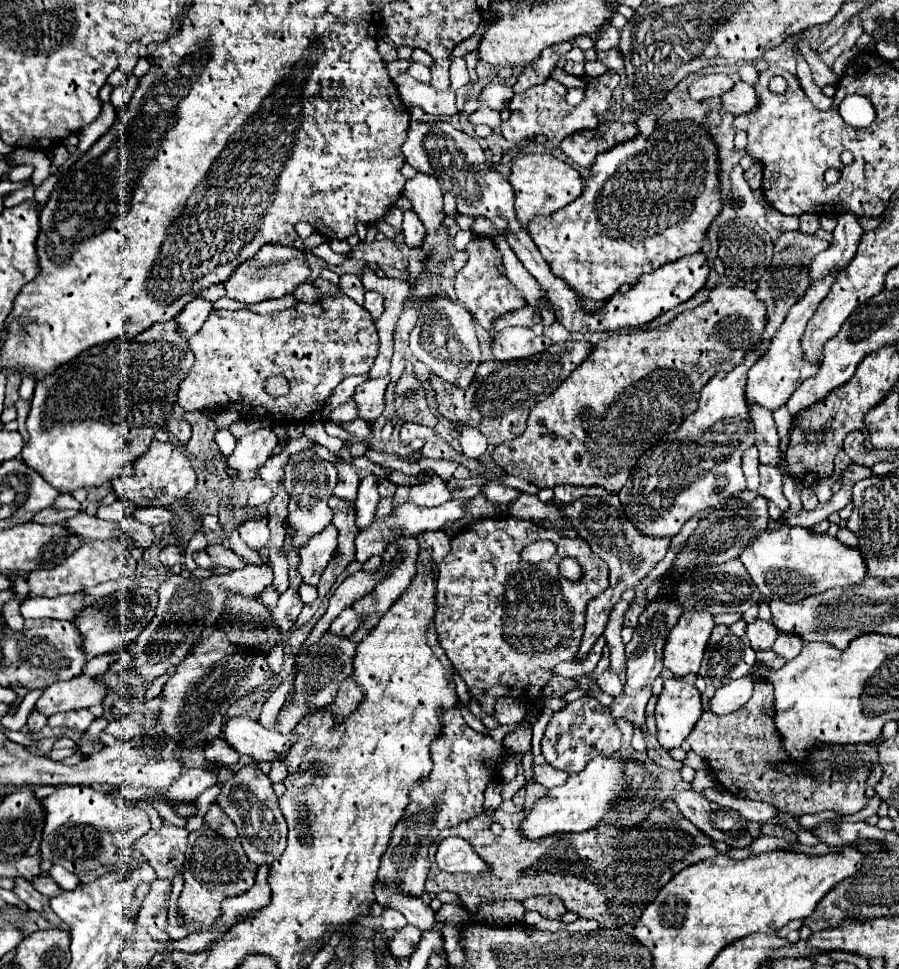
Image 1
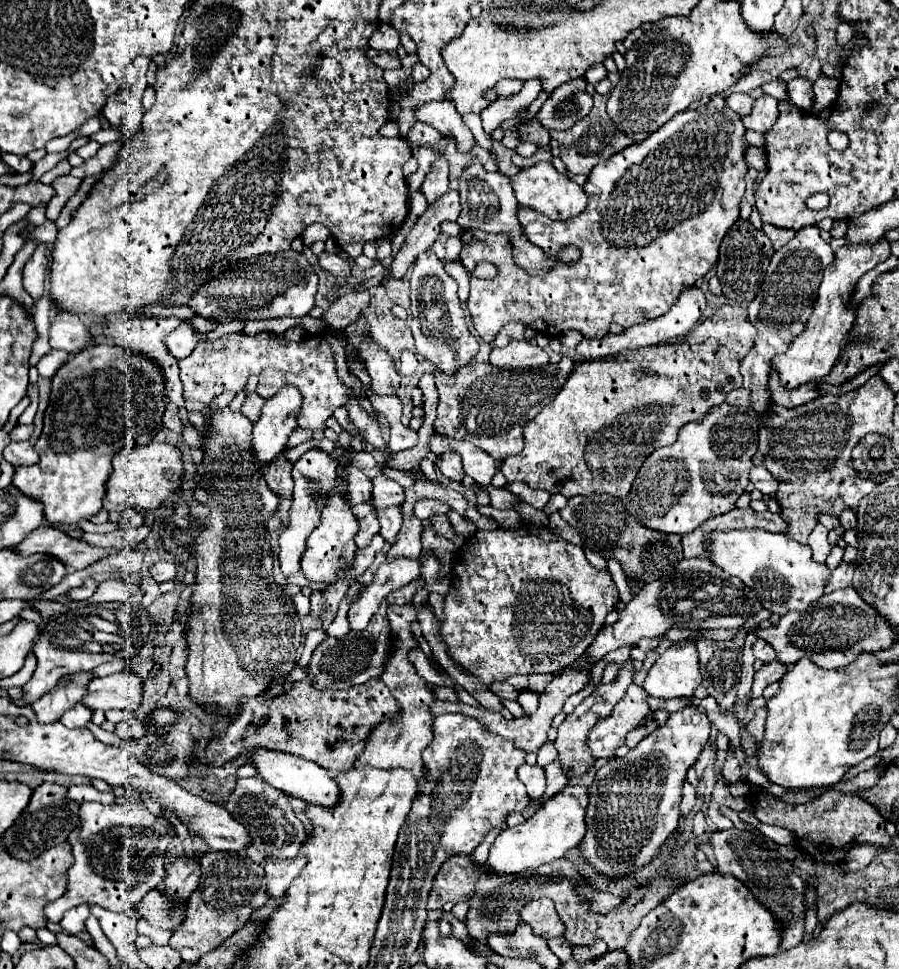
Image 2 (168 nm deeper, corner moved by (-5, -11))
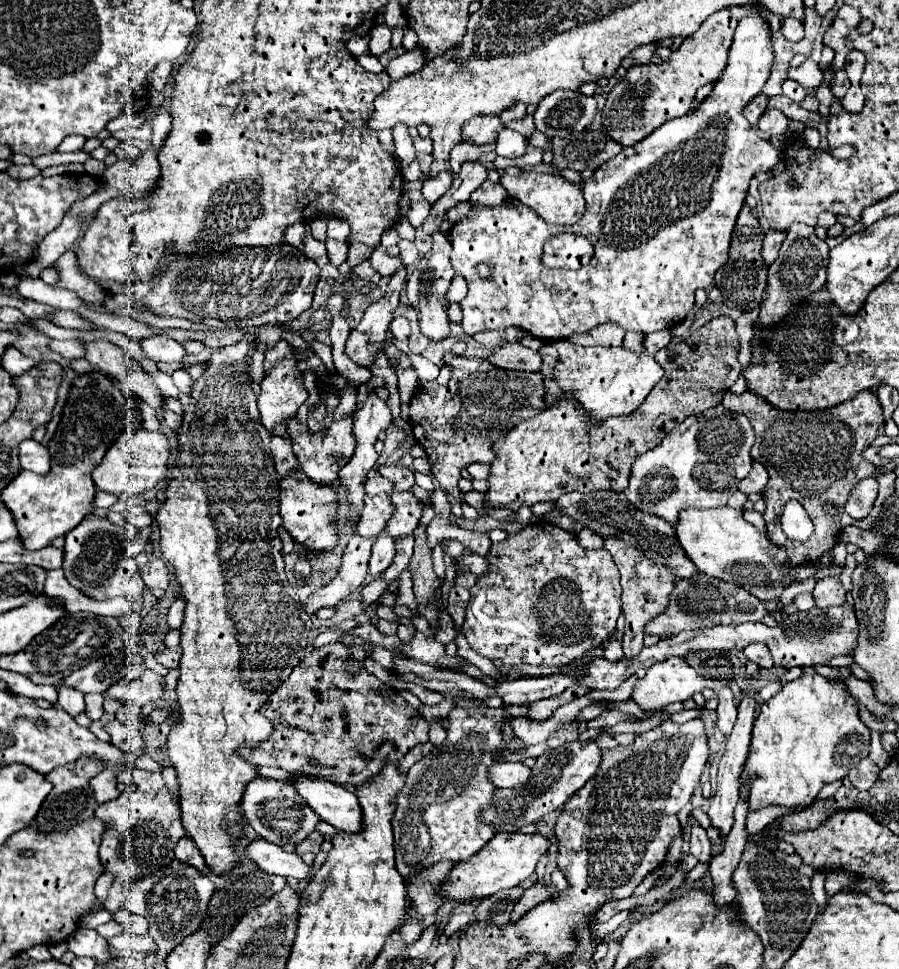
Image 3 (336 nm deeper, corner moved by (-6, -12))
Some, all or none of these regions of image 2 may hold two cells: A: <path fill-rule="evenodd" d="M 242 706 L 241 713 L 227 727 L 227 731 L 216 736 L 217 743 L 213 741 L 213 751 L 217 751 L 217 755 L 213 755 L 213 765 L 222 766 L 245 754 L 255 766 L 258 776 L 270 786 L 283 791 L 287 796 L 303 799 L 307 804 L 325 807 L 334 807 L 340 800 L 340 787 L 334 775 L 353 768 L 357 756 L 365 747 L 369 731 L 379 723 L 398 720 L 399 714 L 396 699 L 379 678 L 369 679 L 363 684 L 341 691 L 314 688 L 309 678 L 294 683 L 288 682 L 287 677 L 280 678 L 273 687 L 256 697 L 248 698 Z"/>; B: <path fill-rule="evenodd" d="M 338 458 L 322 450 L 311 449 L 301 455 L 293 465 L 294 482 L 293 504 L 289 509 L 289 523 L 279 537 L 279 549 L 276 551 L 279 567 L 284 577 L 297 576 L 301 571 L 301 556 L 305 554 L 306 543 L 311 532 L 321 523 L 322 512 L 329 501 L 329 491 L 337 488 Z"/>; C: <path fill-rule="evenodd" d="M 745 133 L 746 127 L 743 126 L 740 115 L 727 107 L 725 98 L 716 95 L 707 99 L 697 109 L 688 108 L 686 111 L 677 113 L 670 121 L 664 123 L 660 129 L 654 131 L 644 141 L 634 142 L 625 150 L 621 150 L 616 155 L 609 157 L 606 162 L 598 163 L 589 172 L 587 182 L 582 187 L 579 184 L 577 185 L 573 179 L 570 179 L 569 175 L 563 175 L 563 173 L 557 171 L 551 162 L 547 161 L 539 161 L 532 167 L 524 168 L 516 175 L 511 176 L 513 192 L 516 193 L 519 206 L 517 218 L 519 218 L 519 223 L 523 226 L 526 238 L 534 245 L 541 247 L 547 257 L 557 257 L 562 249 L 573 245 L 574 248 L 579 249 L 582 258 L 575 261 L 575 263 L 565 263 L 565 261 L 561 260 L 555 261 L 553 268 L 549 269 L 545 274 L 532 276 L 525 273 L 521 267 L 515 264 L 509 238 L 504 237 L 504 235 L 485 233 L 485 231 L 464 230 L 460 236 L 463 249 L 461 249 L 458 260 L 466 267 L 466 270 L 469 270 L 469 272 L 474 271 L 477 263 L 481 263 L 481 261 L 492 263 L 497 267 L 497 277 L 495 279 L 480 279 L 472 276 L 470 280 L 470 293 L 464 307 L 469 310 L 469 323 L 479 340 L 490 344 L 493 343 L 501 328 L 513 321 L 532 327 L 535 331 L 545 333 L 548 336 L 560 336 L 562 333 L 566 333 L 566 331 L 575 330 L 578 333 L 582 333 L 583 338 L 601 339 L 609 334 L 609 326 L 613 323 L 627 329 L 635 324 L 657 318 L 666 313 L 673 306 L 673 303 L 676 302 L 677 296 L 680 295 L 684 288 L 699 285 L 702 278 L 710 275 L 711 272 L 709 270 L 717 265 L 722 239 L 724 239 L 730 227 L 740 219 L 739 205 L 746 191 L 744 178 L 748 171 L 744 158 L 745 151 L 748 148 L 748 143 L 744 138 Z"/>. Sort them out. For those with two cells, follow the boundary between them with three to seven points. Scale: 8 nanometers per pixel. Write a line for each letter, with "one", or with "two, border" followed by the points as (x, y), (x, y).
A: two, border (249, 756), (258, 746), (282, 750), (312, 760), (326, 768), (333, 775)
B: one
C: two, border (583, 186), (586, 205), (581, 212), (567, 219), (553, 220), (533, 208), (519, 206)

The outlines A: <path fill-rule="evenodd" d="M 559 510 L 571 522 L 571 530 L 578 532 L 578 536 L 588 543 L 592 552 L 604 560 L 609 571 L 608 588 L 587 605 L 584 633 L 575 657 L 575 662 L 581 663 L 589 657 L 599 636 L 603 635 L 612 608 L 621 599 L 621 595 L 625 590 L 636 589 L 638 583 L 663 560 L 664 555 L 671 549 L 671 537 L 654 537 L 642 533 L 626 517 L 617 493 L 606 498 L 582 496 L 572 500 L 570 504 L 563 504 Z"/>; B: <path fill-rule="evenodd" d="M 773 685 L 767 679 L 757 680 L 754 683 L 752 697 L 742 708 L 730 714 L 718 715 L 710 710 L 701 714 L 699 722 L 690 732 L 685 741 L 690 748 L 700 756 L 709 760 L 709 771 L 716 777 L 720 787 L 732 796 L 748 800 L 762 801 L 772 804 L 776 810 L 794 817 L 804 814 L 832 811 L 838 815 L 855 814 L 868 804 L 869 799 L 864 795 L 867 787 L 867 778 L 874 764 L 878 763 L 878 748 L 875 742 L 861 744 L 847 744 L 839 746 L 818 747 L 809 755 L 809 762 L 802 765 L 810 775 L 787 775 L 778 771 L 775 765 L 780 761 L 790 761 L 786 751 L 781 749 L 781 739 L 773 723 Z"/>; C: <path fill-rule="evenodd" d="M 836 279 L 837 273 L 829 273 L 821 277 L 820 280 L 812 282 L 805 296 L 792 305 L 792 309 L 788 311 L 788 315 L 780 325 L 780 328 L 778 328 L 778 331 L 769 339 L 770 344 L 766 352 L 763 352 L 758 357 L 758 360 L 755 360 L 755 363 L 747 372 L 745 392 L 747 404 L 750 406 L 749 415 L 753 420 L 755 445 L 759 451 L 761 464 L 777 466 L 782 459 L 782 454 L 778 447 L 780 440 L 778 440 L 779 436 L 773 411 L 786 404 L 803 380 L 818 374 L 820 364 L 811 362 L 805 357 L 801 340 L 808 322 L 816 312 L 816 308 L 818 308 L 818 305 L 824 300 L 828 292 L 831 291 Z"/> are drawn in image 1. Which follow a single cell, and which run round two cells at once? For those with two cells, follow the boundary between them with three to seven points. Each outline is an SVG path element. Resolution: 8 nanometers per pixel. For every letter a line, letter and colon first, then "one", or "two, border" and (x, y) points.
A: one
B: one
C: two, border (749, 405), (758, 403), (772, 411)

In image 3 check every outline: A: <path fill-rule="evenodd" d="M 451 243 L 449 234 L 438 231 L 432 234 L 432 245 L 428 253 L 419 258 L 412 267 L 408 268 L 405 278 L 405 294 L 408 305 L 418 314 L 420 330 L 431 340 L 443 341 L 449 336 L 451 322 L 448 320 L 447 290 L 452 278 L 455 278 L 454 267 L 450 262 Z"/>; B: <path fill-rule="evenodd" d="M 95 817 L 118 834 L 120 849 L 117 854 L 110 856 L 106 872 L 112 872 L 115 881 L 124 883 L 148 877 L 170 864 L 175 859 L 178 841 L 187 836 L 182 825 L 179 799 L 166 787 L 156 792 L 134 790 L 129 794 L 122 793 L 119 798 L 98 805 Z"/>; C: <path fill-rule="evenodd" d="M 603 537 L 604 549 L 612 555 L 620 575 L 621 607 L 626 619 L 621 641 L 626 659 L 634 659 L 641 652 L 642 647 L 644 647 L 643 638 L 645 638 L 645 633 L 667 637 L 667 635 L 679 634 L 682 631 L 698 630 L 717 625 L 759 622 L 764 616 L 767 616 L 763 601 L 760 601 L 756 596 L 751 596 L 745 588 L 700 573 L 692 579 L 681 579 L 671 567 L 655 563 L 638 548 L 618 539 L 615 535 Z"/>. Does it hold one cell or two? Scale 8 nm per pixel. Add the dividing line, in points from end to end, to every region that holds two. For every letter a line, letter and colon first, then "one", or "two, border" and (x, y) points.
A: one
B: one
C: two, border (680, 578), (671, 591), (666, 607), (644, 627), (645, 632)

